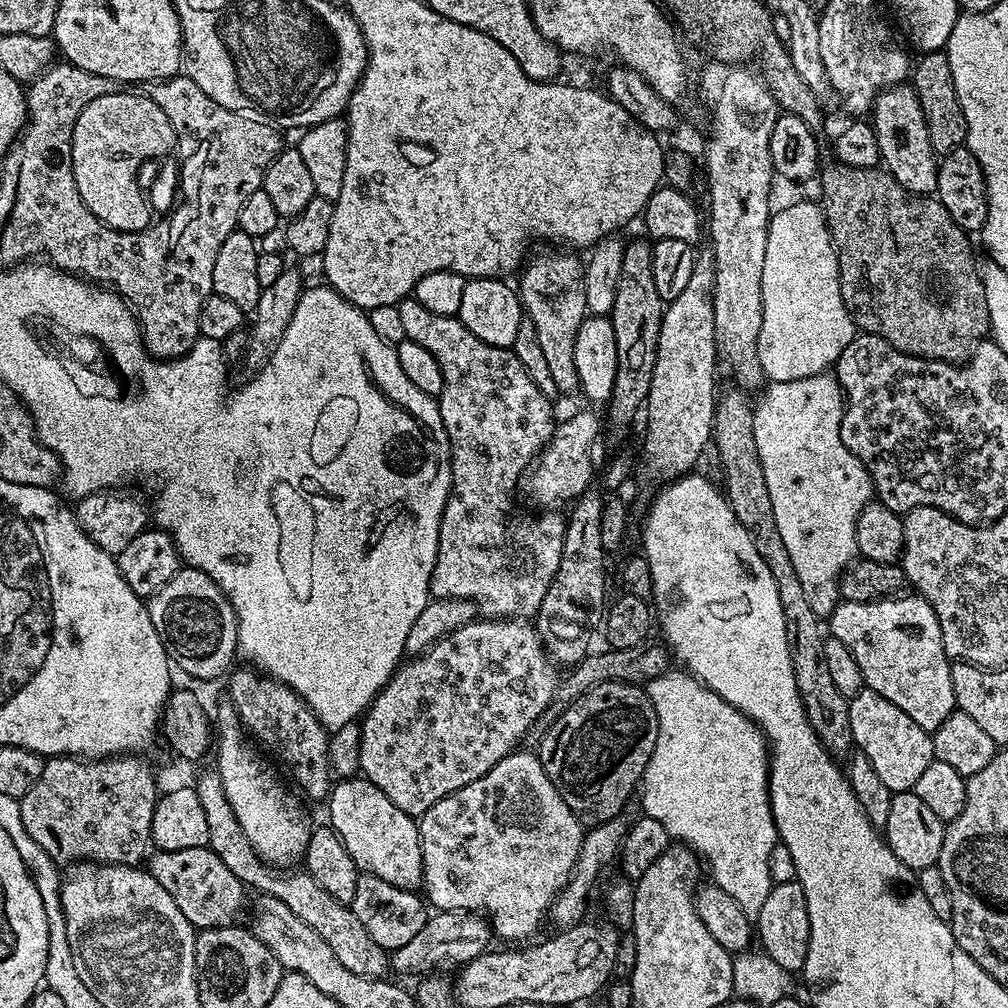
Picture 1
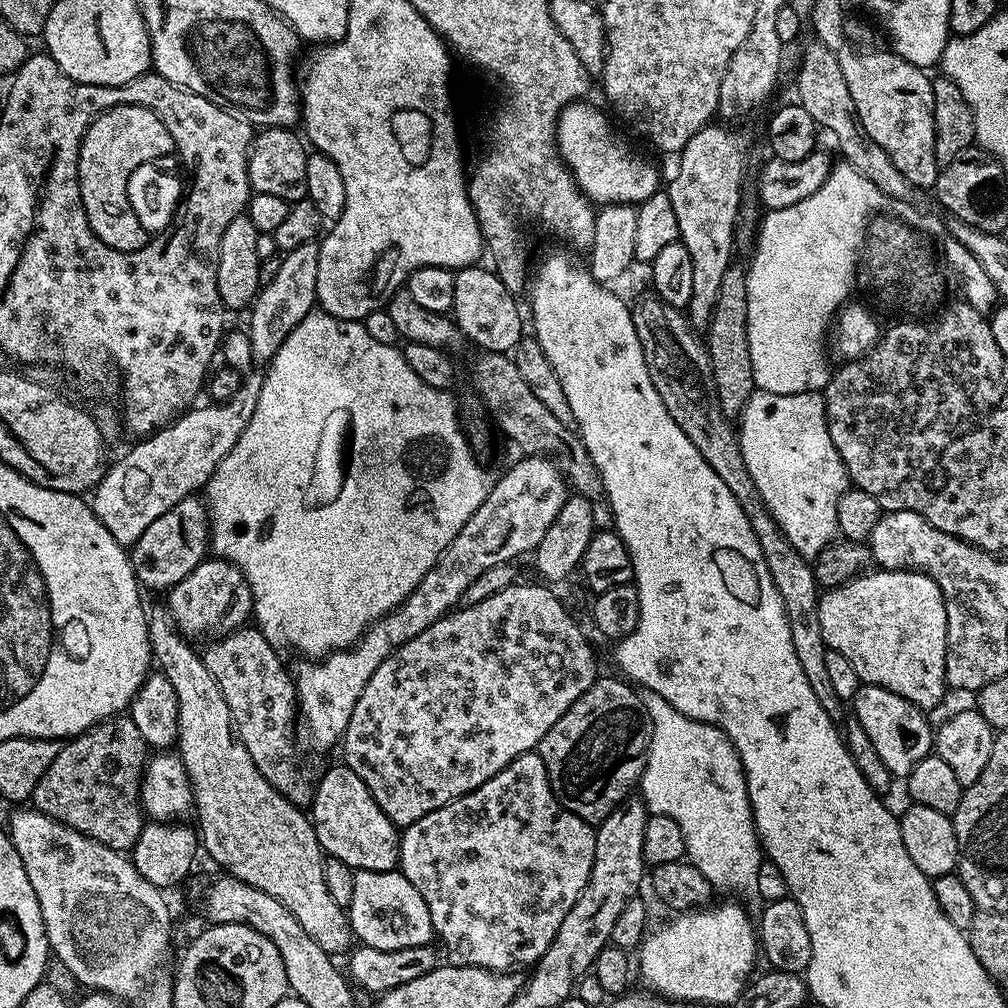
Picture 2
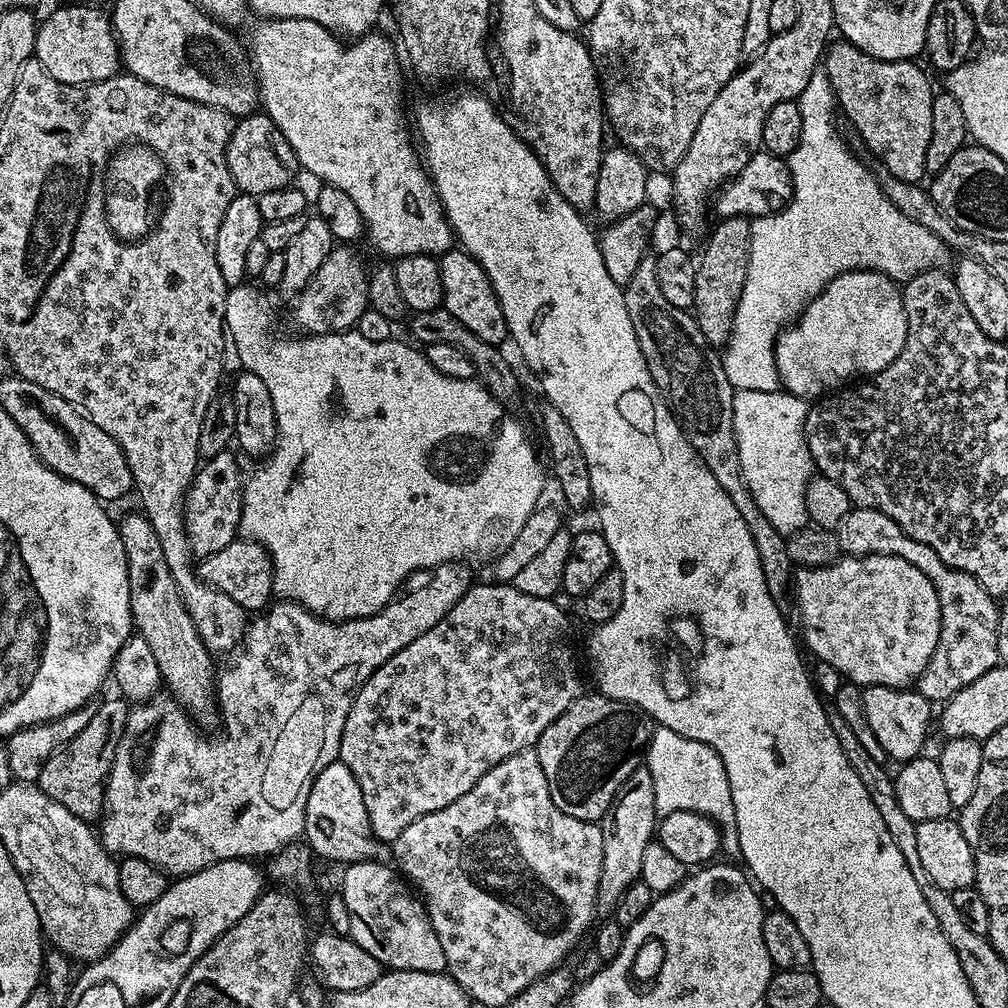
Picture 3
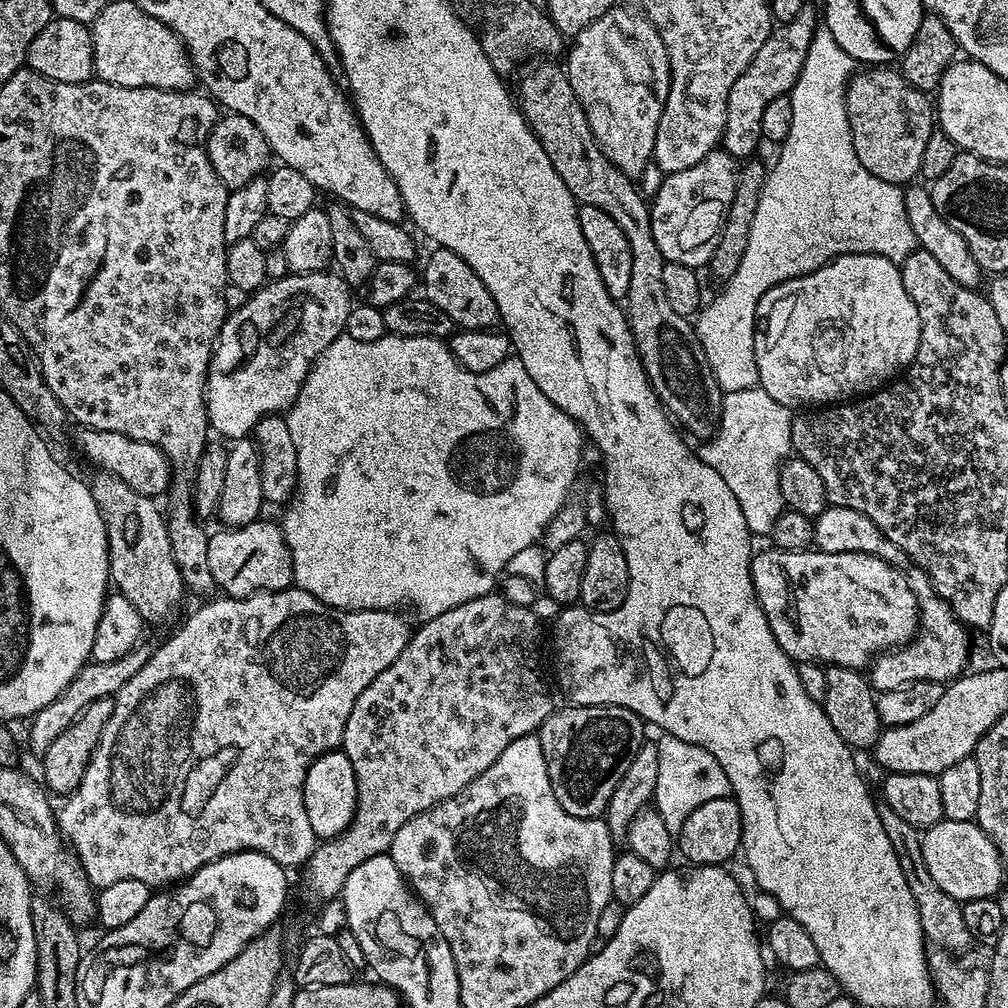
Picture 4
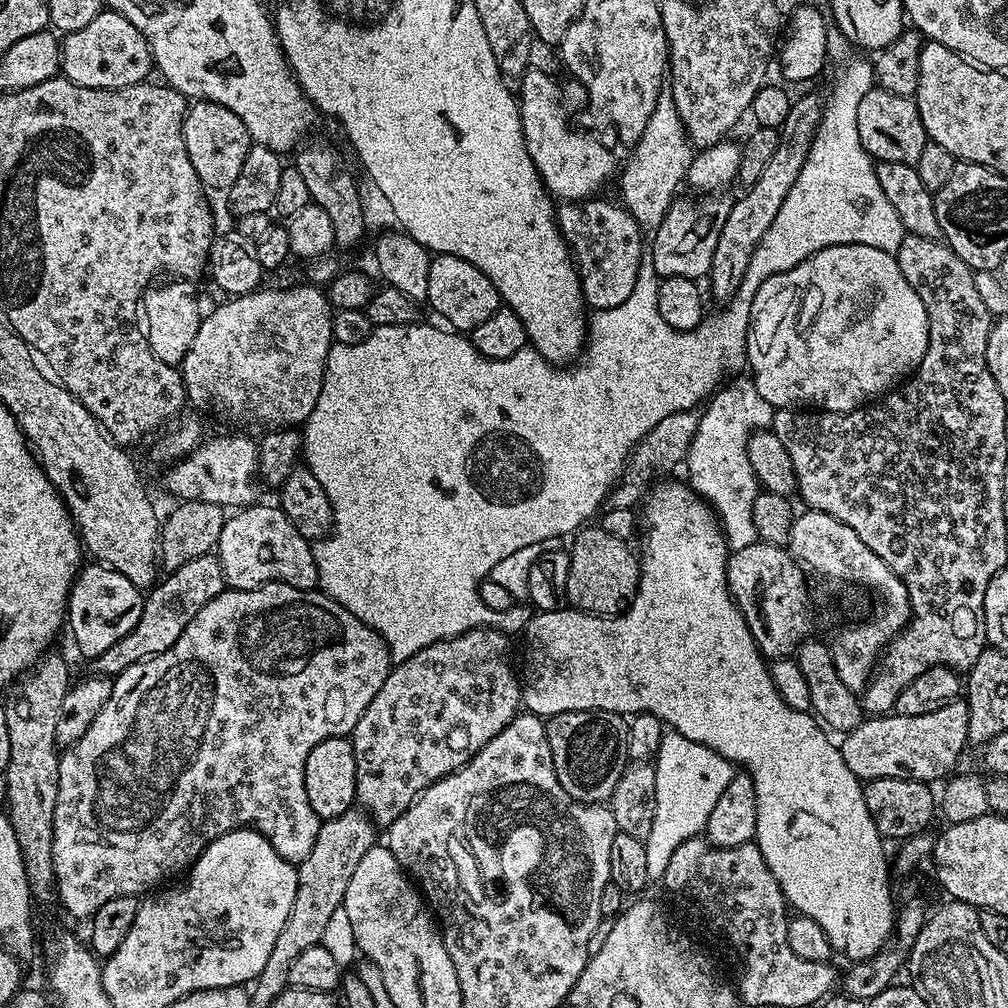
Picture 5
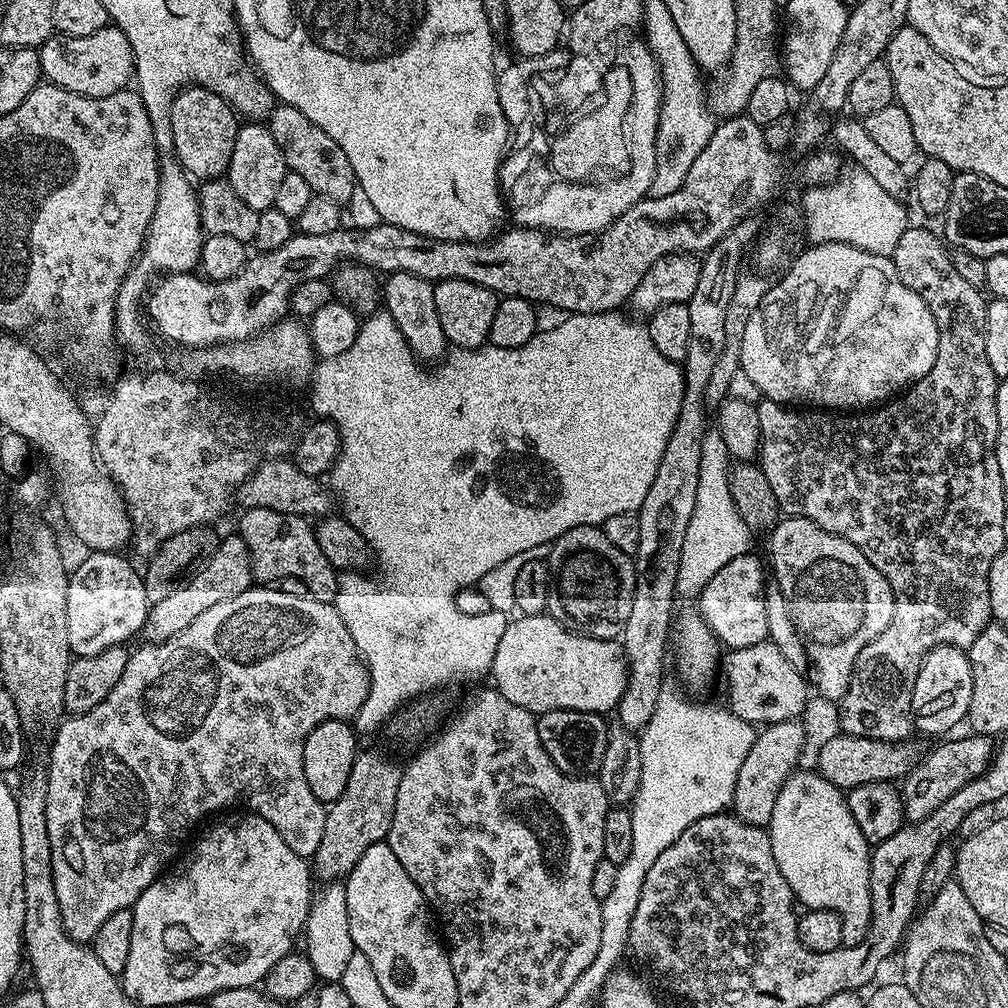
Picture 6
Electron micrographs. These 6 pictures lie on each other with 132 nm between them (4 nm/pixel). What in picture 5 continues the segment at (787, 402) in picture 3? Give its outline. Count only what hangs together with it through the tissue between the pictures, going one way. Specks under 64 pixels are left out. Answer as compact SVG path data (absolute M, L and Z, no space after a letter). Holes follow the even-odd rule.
M751 379L726 384L707 401L708 409L700 412L697 433L694 434L686 459L686 480L697 496L711 504L712 511L723 527L729 549L736 551L758 540L752 521L758 485L746 446L752 433L771 429L774 409L770 402L758 394Z

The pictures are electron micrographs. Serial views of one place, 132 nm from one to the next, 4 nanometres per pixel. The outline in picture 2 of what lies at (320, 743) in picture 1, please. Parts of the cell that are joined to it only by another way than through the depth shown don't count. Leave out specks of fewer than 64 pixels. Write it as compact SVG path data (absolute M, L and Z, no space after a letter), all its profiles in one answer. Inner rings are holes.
M241 626L234 632L228 632L218 640L213 640L203 649L202 655L206 670L214 674L214 682L222 690L222 698L226 698L226 706L230 706L232 720L236 723L236 732L240 736L242 746L254 758L254 766L274 786L274 790L281 792L291 804L307 809L312 803L314 791L314 776L311 776L302 765L296 761L296 744L292 741L292 723L298 720L298 701L296 698L296 684L290 672L284 669L280 661L277 645L272 644L255 626Z

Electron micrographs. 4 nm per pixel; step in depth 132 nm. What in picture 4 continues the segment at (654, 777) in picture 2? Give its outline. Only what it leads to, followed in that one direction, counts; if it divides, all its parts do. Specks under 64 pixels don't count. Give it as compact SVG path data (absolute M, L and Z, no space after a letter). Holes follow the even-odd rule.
M664 734L656 740L658 746L658 782L654 806L662 814L662 822L666 822L666 830L678 834L682 830L682 822L702 802L710 802L714 798L729 795L726 770L702 746L694 746L690 742L682 742L682 738Z

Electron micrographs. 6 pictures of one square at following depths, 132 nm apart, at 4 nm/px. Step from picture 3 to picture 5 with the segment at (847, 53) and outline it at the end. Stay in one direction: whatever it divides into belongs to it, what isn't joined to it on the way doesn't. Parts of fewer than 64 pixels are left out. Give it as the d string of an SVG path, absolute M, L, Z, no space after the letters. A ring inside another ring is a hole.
M875 86L866 94L866 98L862 98L862 102L858 102L858 138L873 161L906 162L913 166L922 154L922 146L930 143L915 99L890 94Z

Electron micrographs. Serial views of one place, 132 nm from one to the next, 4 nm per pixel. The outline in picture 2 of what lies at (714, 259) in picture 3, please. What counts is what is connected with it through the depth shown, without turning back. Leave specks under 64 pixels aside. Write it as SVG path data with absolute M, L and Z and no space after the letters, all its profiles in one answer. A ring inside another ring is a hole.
M728 267L718 290L718 302L706 329L706 347L712 363L718 402L728 417L735 417L752 396L752 367L750 366L750 342L748 341L748 315L746 314L746 282L748 277L743 267Z

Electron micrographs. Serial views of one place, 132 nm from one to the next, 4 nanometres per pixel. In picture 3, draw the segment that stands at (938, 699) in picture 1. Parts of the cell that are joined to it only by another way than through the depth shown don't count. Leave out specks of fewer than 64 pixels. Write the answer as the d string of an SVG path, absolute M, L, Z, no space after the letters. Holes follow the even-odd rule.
M845 555L821 568L800 568L794 576L794 596L795 592L803 647L809 648L816 660L830 662L845 681L864 688L911 689L927 670L940 641L940 603L930 578L906 558Z

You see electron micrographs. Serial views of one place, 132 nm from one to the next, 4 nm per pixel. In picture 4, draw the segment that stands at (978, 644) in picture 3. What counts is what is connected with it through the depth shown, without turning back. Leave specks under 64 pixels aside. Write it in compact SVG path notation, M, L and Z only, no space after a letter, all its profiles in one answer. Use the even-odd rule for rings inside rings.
M837 504L831 505L815 517L812 539L815 547L822 552L857 552L882 558L887 564L893 564L898 571L903 572L910 590L914 590L914 598L920 607L920 626L907 644L877 655L871 661L870 679L877 693L898 690L907 684L923 680L947 685L956 677L965 675L967 668L964 667L972 652L968 625L952 613L949 604L936 593L928 575L901 548L894 546L894 542L890 542L890 538L886 538L886 534L882 534L882 530L878 530L878 526L870 522L870 518L866 518L866 514Z

